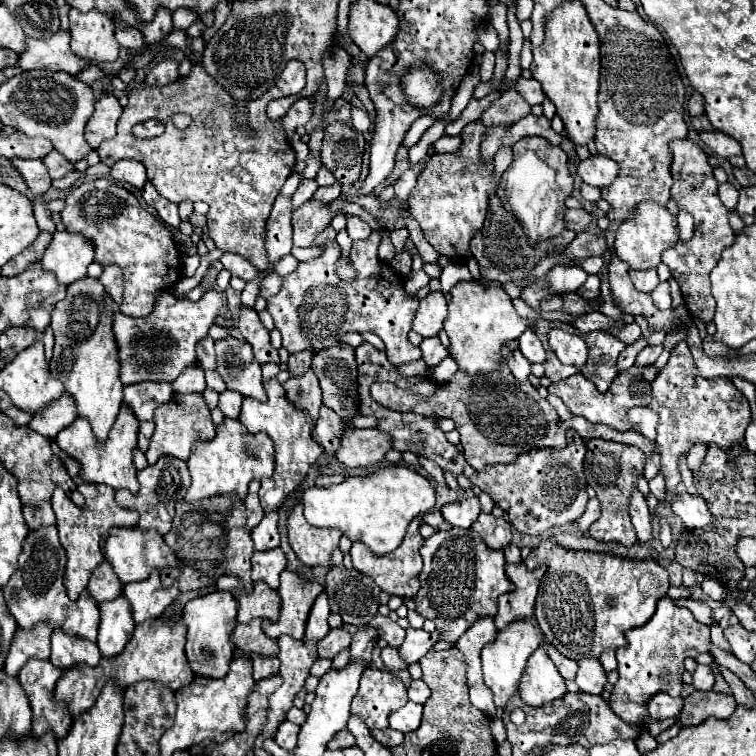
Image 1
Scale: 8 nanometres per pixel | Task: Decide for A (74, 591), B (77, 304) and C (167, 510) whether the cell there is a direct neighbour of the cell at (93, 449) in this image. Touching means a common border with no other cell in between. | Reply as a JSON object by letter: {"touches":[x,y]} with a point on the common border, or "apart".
{"A":{"touches":[99,483]},"B":{"touches":[92,429]},"C":{"touches":[128,489]}}

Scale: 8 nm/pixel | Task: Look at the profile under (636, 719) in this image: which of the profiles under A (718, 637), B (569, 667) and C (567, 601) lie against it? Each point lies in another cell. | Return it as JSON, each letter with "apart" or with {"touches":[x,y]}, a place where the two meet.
{"A":{"touches":[710,634]},"B":"apart","C":{"touches":[640,626]}}

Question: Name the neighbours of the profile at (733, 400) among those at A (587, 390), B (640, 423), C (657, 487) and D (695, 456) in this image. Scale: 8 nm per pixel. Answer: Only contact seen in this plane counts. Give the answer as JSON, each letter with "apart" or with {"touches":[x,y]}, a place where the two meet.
{"A":{"touches":[652,388]},"B":{"touches":[657,421]},"C":{"touches":[664,482]},"D":{"touches":[694,444]}}

